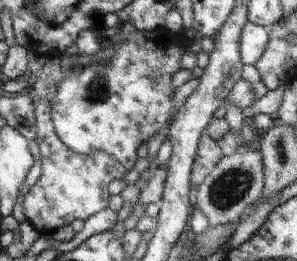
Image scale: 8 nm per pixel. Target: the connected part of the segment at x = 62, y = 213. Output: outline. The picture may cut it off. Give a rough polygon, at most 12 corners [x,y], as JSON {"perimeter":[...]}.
{"perimeter":[[46,94],[33,101],[41,176],[22,205],[41,234],[109,207],[128,171],[78,156],[56,136]]}

